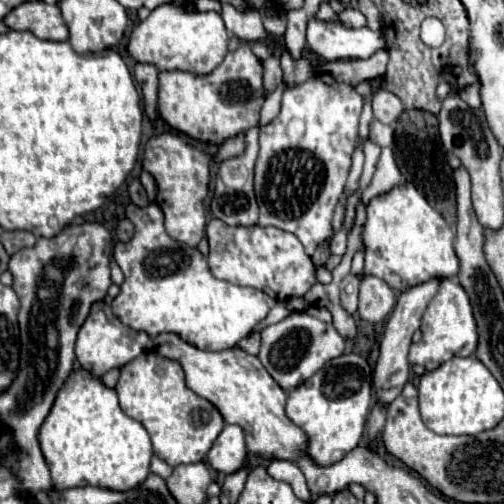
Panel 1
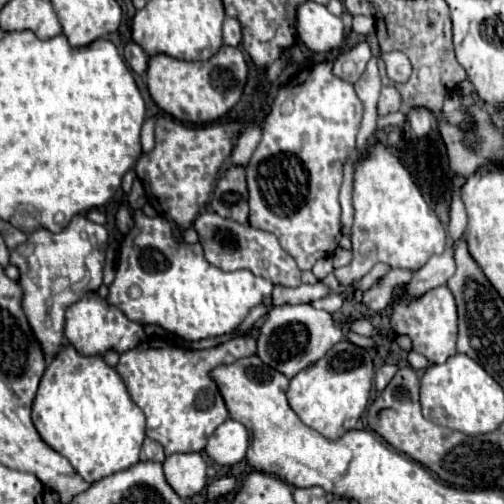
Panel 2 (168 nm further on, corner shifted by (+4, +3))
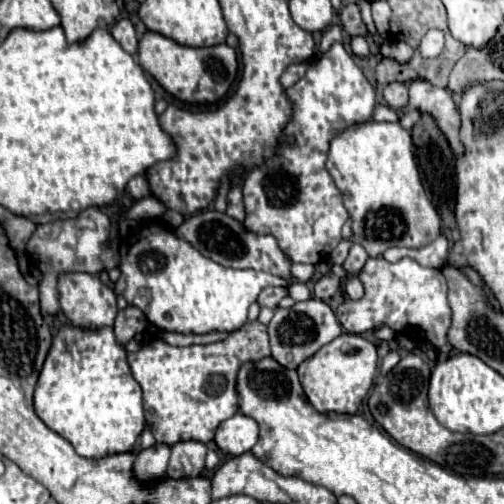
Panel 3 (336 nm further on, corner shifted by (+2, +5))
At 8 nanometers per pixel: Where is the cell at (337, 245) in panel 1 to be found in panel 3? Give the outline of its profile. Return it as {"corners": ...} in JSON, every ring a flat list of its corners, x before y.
{"corners":[[354,243,352,249,350,249,350,253,348,253,348,259,344,261,344,269,348,271,350,277,356,277,360,273,360,269,364,267,366,259,368,259,368,255,366,255,364,247,358,245,358,243]]}

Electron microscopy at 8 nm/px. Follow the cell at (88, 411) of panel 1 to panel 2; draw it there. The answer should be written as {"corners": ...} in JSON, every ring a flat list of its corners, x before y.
{"corners":[[64,345,58,355,50,361,46,367,42,381,38,385,38,393,34,397,32,405,32,421,40,433,40,437,58,453,68,457,72,467,86,479,86,481,98,481,106,475,118,473,128,469,130,465,138,463,140,447,146,437,146,425,144,425,144,413,142,409,132,401,122,377,118,371,110,365,106,365,104,357,90,357,78,353,72,345]]}

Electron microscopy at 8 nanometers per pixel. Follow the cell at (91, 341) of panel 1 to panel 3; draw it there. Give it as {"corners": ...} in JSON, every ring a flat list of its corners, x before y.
{"corners":[[66,273,60,275,60,307,66,319,74,327,82,329,102,329,102,327,112,327,118,307,116,307,116,295,110,287,106,287,98,277,86,275,86,273]]}

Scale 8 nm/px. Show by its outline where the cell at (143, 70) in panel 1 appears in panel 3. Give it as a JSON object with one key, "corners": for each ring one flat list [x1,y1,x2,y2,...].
{"corners":[[120,19,114,27,112,27,112,37,122,45,122,49,130,55,138,53,138,37,134,31,134,25,130,23,130,19]]}

